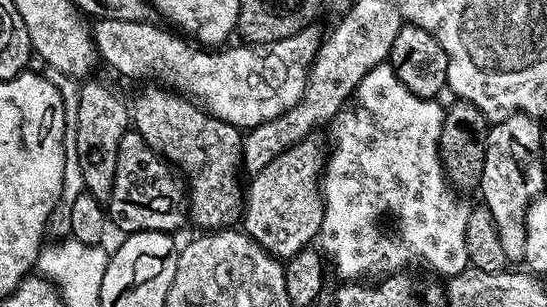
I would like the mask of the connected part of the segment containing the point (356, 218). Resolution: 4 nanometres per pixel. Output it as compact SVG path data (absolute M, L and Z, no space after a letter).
M383 63L360 79L350 100L333 119L332 125L338 128L338 141L328 145L328 149L331 154L338 153L338 181L330 167L323 168L320 188L324 219L316 241L333 272L335 269L343 282L378 279L409 270L409 265L427 265L442 279L452 278L468 268L465 232L468 231L471 206L458 201L462 199L442 170L438 144L446 109L440 102L412 95L412 91L396 79L392 66Z

